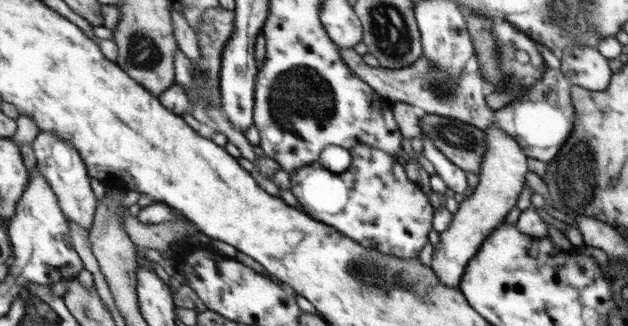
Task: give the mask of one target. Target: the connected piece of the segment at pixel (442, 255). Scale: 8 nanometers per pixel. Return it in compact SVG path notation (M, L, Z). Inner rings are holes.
M490 124L483 132L486 136L486 149L480 164L478 183L452 214L449 227L439 233L439 242L435 244L431 256L429 268L449 288L458 287L467 262L475 255L487 235L504 223L504 217L516 204L526 180L527 158L523 158L521 145L497 124Z

